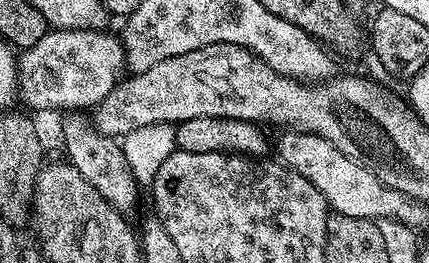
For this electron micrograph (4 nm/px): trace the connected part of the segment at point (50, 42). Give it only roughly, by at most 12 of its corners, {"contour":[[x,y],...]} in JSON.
{"contour":[[47,29],[17,55],[34,110],[93,108],[120,81],[121,41]]}

